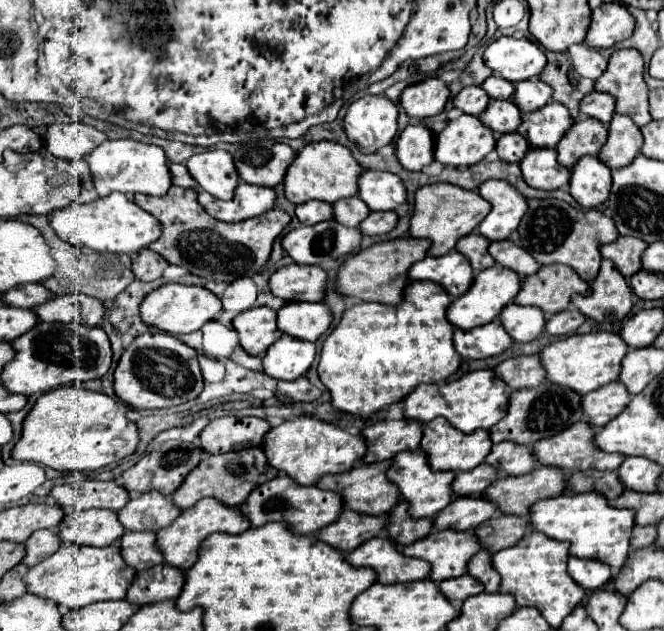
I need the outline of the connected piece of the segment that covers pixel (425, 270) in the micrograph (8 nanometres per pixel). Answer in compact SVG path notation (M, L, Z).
M450 251L442 257L424 257L410 269L410 279L426 279L442 285L452 297L460 297L468 291L474 281L474 271L470 261L458 253Z

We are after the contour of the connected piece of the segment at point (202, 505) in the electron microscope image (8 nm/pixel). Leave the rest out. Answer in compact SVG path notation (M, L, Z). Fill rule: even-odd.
M200 499L196 505L182 511L168 527L156 531L156 547L164 555L164 563L168 563L180 571L188 571L188 567L192 567L196 561L196 553L198 553L200 541L204 541L204 537L208 537L212 533L236 535L236 533L244 533L248 527L250 527L250 523L240 515L238 509L230 509L216 499Z

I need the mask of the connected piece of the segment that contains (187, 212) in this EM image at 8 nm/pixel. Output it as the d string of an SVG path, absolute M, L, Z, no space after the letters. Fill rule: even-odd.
M172 187L164 197L134 195L134 201L160 219L162 237L156 239L150 249L162 255L172 265L186 267L192 275L206 277L212 275L216 281L232 283L240 277L258 273L270 259L274 239L290 223L290 215L282 209L270 209L258 217L250 217L236 223L224 223L208 215L202 205L198 205L196 191Z

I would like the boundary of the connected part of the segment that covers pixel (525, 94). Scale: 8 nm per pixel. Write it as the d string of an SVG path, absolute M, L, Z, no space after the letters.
M528 79L516 83L516 93L512 95L512 101L518 105L522 113L536 111L544 107L550 99L552 99L552 87L540 79Z

